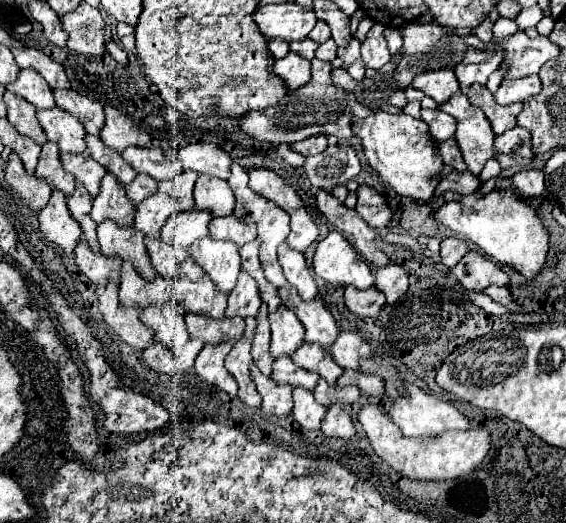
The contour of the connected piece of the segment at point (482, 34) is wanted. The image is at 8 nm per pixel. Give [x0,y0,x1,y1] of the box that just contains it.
[472,18,494,43]

